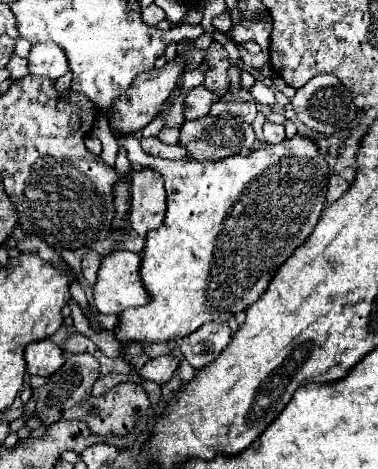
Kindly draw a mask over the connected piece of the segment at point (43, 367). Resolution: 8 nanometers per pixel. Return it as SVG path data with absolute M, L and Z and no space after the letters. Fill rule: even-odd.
M50 338L28 344L24 358L26 358L26 370L30 374L38 374L38 376L54 374L64 362L60 346L54 344Z

